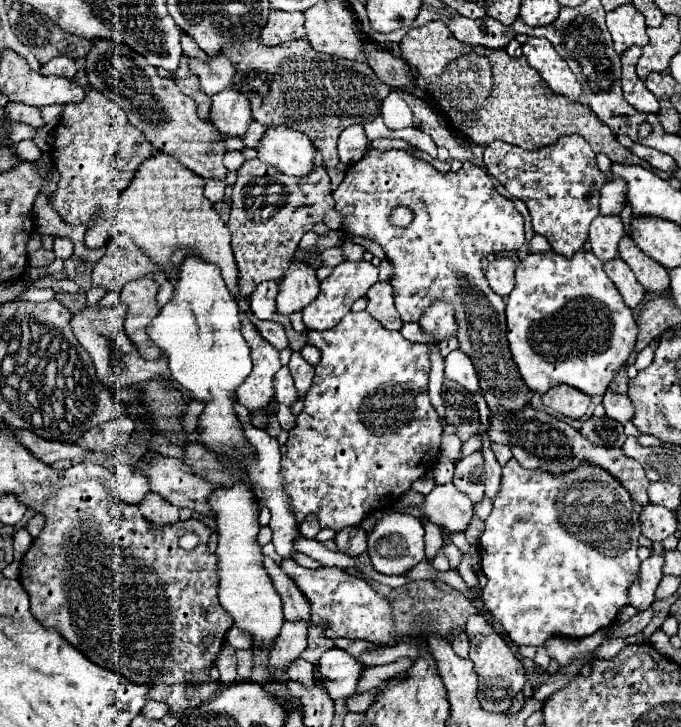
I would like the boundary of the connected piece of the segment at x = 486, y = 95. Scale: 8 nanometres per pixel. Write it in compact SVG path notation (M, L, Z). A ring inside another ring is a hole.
M439 20L409 30L401 40L401 56L427 80L435 110L439 108L439 112L447 116L457 134L463 134L477 144L487 146L493 140L503 140L523 150L537 150L555 144L559 136L581 134L595 154L607 154L615 164L639 164L651 168L645 160L621 148L611 128L587 106L573 104L569 98L553 94L539 72L529 66L525 56L511 58L505 50L469 46L465 48L465 56L457 56L457 60L445 68L445 44L441 44Z

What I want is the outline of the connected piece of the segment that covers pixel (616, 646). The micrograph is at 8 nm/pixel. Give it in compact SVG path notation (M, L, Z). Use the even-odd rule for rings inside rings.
M615 638L615 640L609 640L605 644L601 644L597 650L595 650L595 658L605 658L605 660L611 660L613 656L617 656L623 648L627 646L627 642L623 638Z

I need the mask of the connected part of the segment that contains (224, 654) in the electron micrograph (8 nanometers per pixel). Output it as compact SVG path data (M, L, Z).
M223 644L221 648L221 656L217 658L217 670L219 670L219 682L221 684L233 684L239 680L237 676L237 656L235 656L235 648L231 644Z

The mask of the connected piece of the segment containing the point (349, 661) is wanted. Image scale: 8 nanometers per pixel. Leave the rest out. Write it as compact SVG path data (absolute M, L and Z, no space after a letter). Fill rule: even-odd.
M331 648L323 652L323 656L319 658L317 676L325 684L329 696L337 700L353 696L361 670L363 666L353 656L349 656L339 648Z

